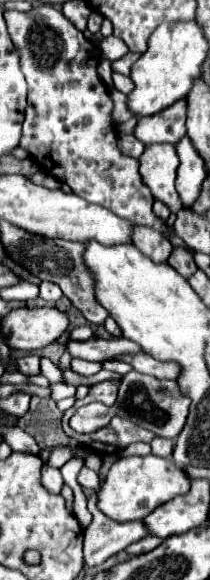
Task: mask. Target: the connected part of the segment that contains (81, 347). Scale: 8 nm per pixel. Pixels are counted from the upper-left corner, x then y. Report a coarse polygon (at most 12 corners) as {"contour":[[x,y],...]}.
{"contour":[[130,339],[68,341],[72,357],[104,361],[136,353]]}

